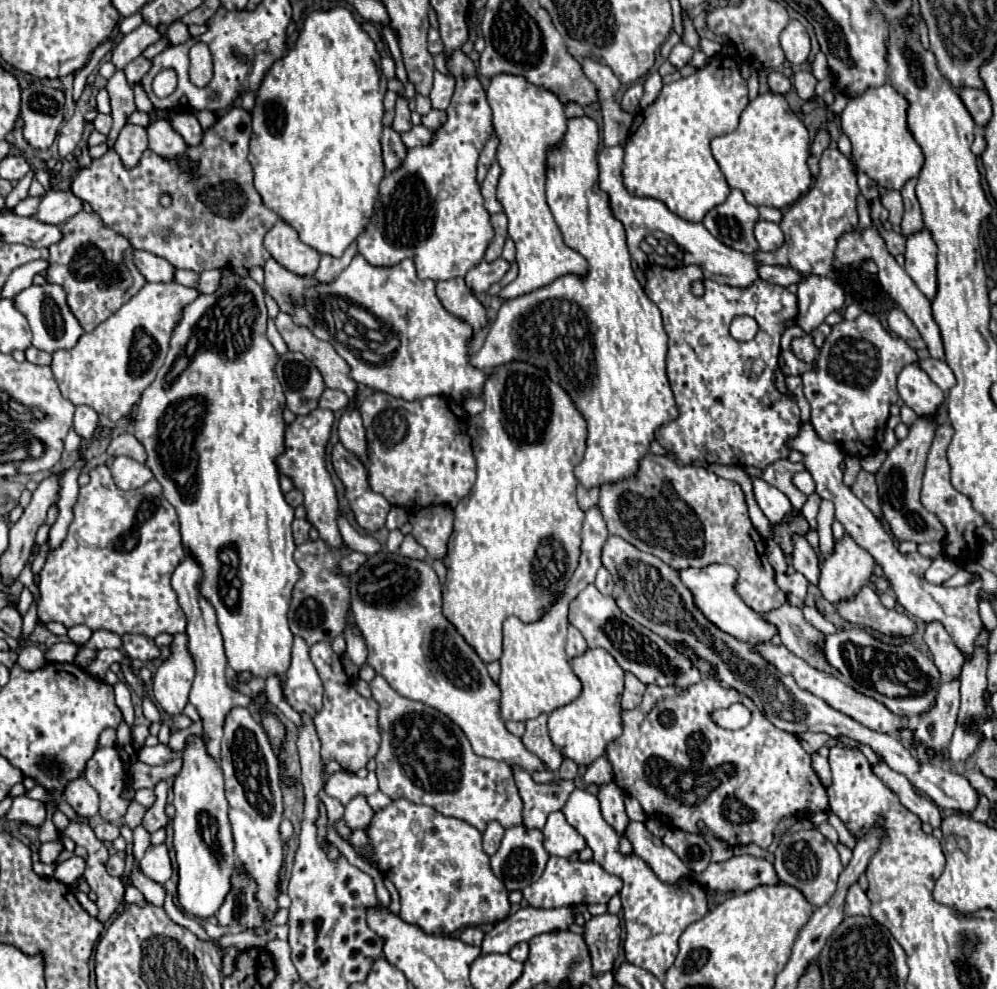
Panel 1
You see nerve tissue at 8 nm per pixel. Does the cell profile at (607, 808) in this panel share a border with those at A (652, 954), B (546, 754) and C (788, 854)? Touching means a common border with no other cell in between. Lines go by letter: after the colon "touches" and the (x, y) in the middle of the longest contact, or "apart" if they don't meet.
A: touches (604, 818)
B: apart
C: apart

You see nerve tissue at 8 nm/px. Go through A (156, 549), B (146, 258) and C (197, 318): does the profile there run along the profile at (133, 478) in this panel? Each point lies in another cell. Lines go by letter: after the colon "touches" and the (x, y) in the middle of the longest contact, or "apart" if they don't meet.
A: touches (124, 489)
B: apart
C: touches (150, 470)

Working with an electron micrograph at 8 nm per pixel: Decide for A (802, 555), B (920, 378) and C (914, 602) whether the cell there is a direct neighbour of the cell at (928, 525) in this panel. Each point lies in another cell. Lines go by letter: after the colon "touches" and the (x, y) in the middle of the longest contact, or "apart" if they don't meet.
A: apart
B: touches (926, 417)
C: touches (889, 530)

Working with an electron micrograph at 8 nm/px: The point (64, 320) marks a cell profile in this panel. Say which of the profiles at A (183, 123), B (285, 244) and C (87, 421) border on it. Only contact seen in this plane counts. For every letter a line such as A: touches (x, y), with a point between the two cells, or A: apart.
A: apart
B: apart
C: apart

